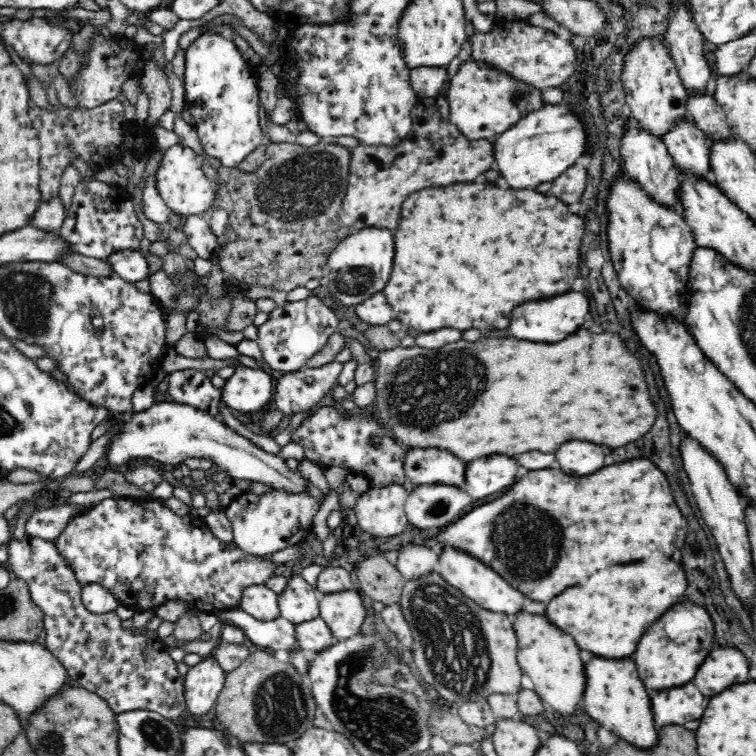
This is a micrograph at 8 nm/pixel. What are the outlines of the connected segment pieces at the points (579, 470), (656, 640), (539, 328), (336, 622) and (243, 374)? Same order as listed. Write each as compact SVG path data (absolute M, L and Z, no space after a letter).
M564 442L556 450L556 460L566 474L586 476L604 466L604 450L602 446L594 446L592 442Z
M686 602L686 606L678 604L678 612L666 610L662 618L658 618L658 622L654 622L650 630L646 630L636 652L632 654L644 686L664 690L690 682L698 672L698 666L704 662L706 654L710 654L712 640L714 624L702 606Z
M566 292L566 294L560 294L560 296L546 298L546 300L524 302L522 306L512 310L510 332L512 332L512 336L516 336L520 340L558 342L558 340L564 340L566 336L570 336L572 332L576 332L584 324L588 312L590 312L588 298L580 292Z
M355 590L320 594L319 617L340 641L358 635L367 616L363 600Z
M238 362L234 374L221 388L221 400L240 412L258 412L273 400L272 378L263 369L253 369Z

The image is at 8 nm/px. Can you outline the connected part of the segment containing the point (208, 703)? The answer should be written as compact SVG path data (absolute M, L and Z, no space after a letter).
M210 656L196 666L189 667L183 682L188 720L197 720L217 704L225 674L218 662Z

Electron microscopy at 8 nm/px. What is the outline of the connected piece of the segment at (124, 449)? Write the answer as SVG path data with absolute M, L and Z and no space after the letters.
M162 398L147 410L132 412L128 416L111 419L107 429L116 422L122 422L120 434L112 438L105 452L109 465L122 466L139 458L150 458L164 465L176 465L188 458L204 458L232 475L234 479L261 482L273 490L284 490L287 494L310 494L308 480L298 469L290 471L280 454L269 454L231 430L223 420L212 417L203 410L190 405L171 402Z

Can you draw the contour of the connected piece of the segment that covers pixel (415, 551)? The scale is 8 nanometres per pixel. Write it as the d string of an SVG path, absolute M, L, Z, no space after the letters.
M408 544L399 550L398 564L395 568L402 573L405 580L423 577L436 570L439 556L429 544Z

